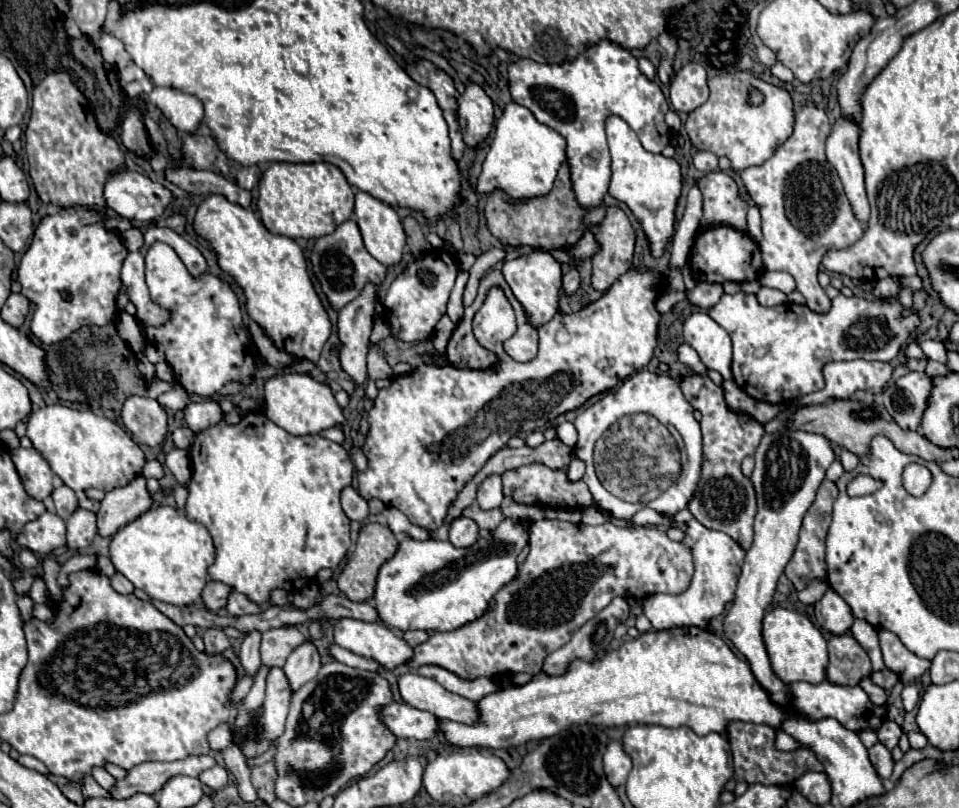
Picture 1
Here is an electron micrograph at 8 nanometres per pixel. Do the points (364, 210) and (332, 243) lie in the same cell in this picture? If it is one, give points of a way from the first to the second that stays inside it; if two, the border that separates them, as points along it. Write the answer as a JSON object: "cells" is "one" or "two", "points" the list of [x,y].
{"cells":"two","points":[[353,218],[359,225],[367,252],[377,262],[389,268]]}

